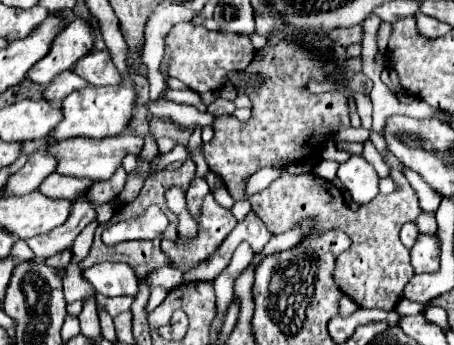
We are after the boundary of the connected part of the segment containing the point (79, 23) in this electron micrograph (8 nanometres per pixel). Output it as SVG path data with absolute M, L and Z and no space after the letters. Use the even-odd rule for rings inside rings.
M76 18L58 34L50 52L28 70L28 78L38 84L48 84L56 74L68 70L76 60L92 52L92 46L94 36L90 22Z

